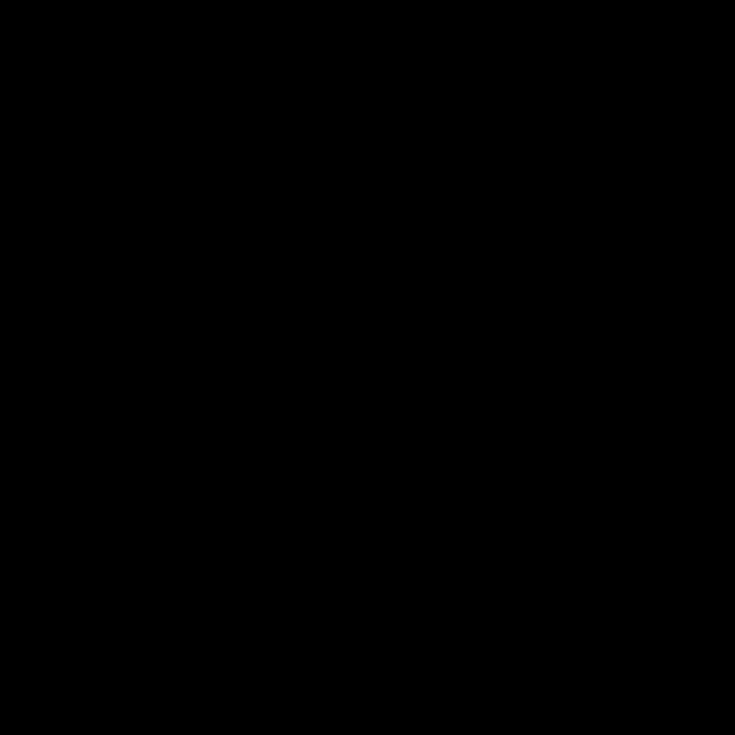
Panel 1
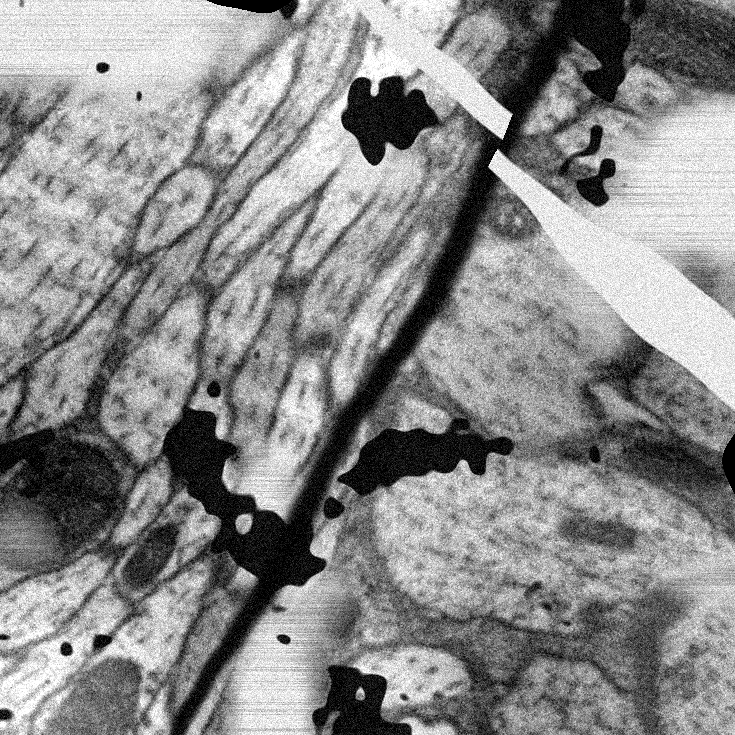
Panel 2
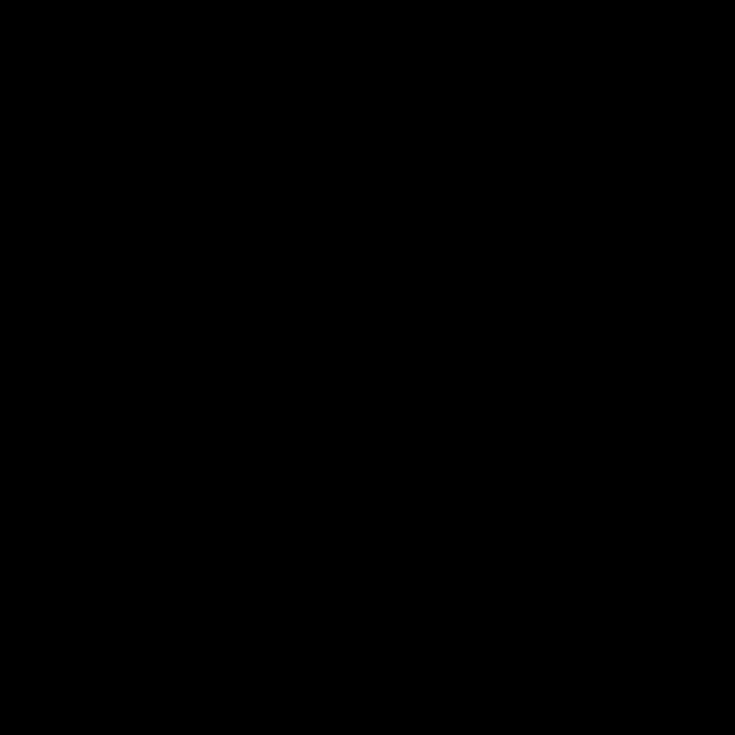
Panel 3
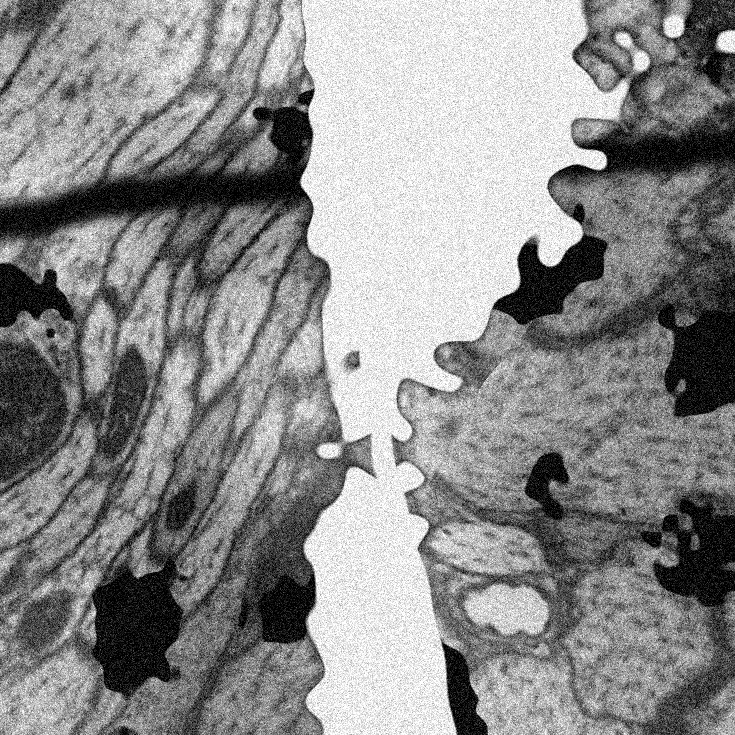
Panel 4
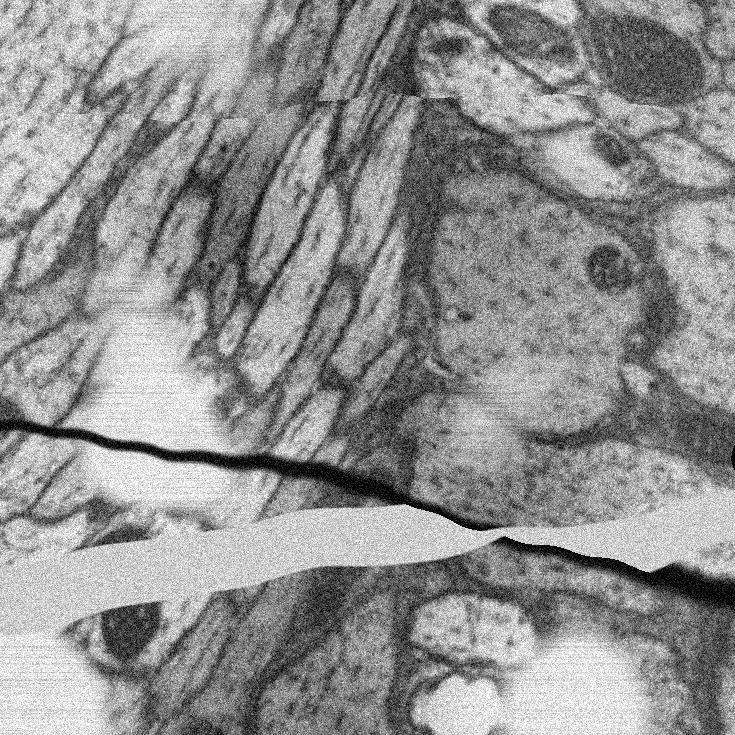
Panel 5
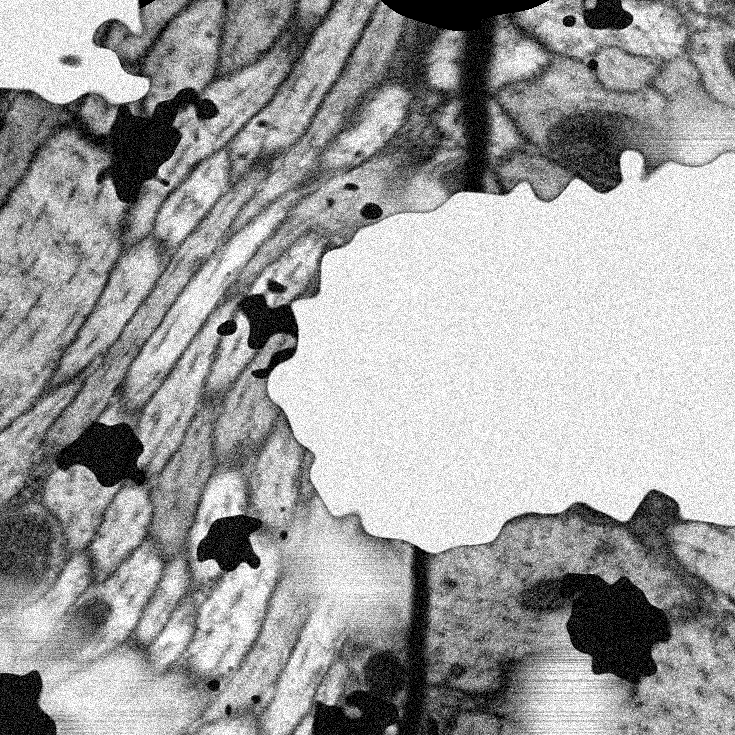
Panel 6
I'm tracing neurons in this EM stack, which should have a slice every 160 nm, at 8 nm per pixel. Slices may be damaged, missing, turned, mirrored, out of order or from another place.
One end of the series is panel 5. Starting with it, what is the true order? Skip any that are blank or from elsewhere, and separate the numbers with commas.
5, 4, 2, 6

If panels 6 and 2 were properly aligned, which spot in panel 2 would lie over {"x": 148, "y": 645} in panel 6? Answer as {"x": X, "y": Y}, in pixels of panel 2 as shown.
{"x": 180, "y": 610}

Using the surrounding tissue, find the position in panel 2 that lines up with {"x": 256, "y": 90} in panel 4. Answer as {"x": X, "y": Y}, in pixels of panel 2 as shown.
{"x": 299, "y": 131}

